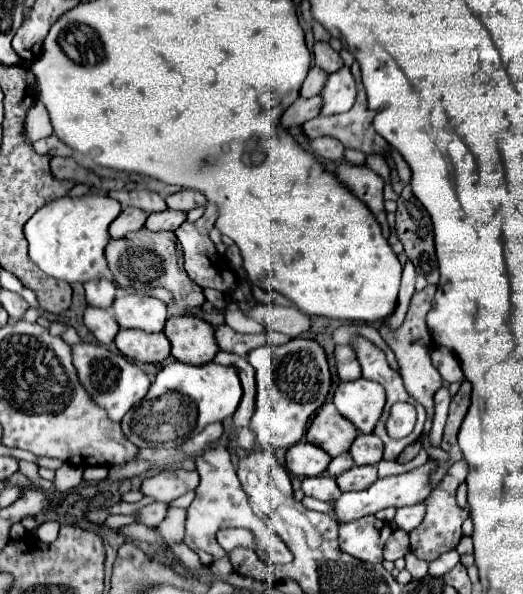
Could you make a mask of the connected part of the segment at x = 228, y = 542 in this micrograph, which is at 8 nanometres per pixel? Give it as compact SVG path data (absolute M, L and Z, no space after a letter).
M224 530L228 534L218 534L218 544L226 550L226 552L232 552L234 548L238 546L248 546L248 548L254 548L254 536L252 534L232 534L236 530Z

